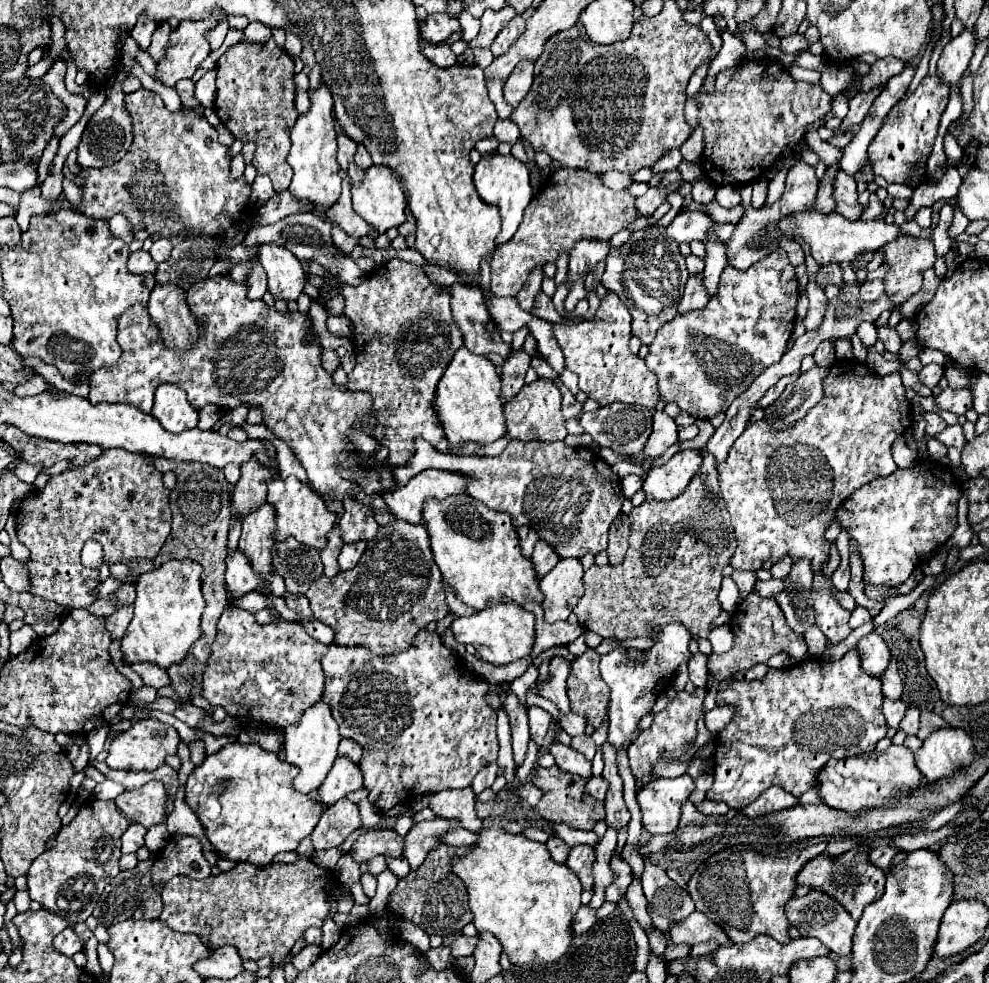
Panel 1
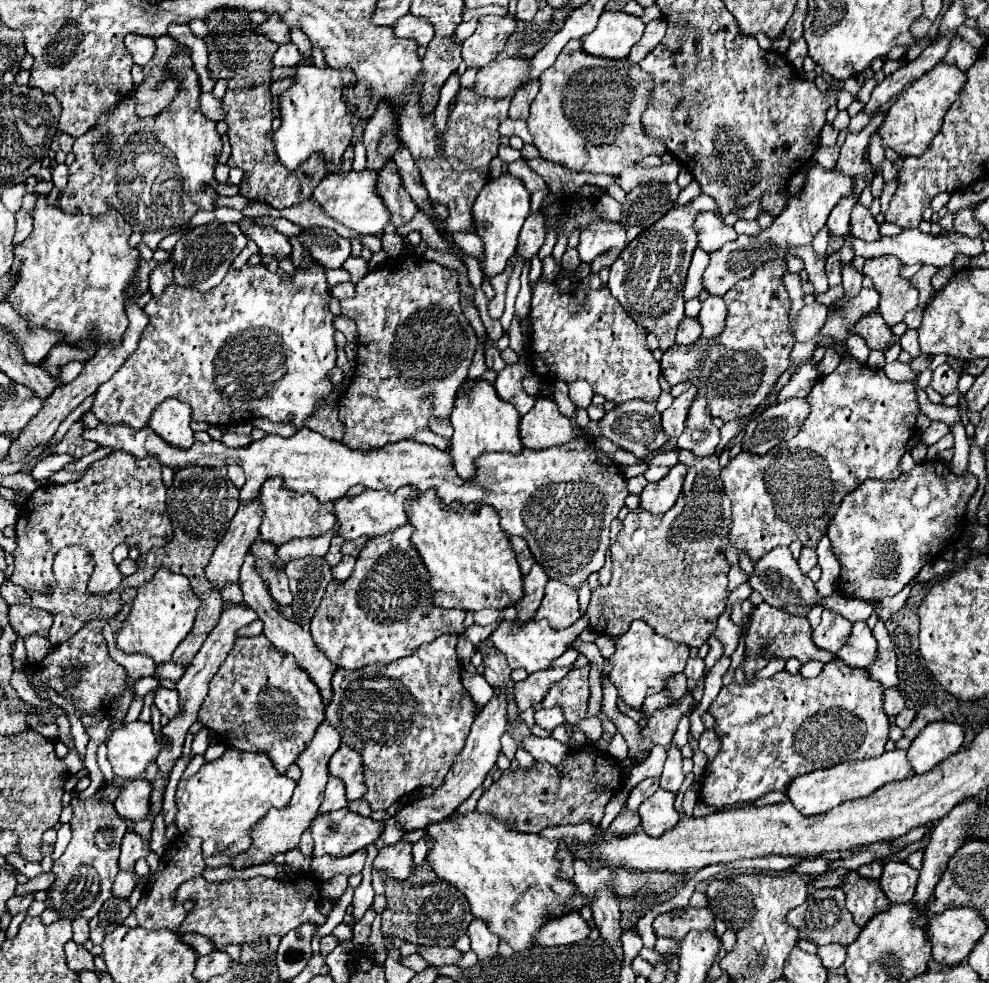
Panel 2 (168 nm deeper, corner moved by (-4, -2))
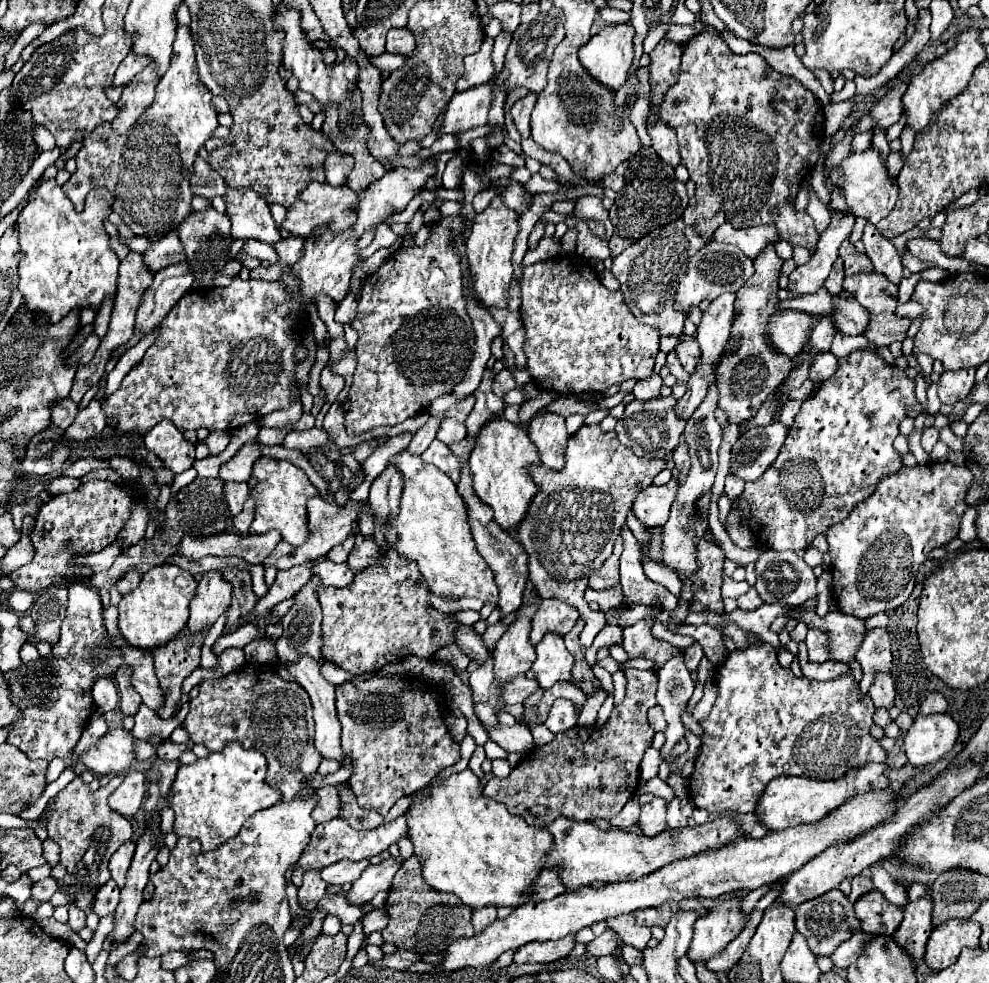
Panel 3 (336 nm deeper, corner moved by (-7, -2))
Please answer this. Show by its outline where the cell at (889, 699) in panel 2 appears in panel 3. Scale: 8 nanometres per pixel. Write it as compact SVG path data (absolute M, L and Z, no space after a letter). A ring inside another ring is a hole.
M875 673L875 681L869 687L869 697L873 699L875 707L891 709L895 701L895 683L889 673Z

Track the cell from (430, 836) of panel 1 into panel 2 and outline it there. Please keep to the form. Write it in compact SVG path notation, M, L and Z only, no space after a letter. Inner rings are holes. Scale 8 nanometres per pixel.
M398 841L394 845L384 845L374 859L376 869L386 869L388 877L392 879L406 879L414 873L414 859L412 859L412 843Z

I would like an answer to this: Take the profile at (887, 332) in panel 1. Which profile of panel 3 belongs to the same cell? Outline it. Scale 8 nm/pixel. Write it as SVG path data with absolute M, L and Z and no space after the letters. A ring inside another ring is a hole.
M839 297L835 301L831 319L837 331L841 331L843 335L863 335L863 329L867 329L867 311L859 307L855 299Z

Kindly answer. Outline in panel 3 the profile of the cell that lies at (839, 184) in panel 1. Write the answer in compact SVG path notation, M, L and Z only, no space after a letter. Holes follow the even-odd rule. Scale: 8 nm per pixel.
M867 223L861 241L865 245L865 255L871 259L875 271L885 275L891 283L899 285L903 279L903 275L901 275L903 265L901 265L901 259L897 255L897 249L893 247L893 243L889 239L885 239L881 233L877 233L873 223Z

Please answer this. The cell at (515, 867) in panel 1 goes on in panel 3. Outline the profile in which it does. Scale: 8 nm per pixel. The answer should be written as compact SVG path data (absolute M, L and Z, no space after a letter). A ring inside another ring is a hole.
M471 769L453 773L447 779L435 779L429 785L429 795L417 799L407 809L407 837L413 843L413 851L419 857L423 879L435 891L445 891L457 895L471 909L485 905L495 907L519 907L531 899L525 889L537 879L543 869L543 861L553 845L551 833L547 829L535 829L523 821L519 815L511 815L503 803L485 797L477 775Z

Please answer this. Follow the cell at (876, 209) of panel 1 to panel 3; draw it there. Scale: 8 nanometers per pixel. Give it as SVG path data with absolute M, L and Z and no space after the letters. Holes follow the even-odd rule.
M891 151L889 155L887 155L887 167L889 167L889 173L893 175L893 177L897 177L897 173L901 171L901 167L903 167L903 155L901 155L901 151Z

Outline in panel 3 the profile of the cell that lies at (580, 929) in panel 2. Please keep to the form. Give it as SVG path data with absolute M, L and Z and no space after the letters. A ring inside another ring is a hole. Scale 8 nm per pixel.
M573 935L563 937L557 941L543 941L543 943L527 943L515 951L515 963L551 963L563 959L575 945Z

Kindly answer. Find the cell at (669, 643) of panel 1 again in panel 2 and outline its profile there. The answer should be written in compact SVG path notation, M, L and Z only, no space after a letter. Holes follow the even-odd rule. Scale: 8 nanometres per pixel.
M634 621L630 625L628 633L624 633L624 637L620 637L616 641L616 651L608 659L610 665L612 665L608 677L616 685L620 699L630 709L640 709L642 701L648 695L660 693L664 689L668 677L684 671L686 659L688 659L688 651L690 651L688 645L672 641L668 637L660 637L648 623Z

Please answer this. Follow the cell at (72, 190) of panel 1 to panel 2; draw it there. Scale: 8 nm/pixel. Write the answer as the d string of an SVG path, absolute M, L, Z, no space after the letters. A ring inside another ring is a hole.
M60 163L60 165L52 171L52 181L54 181L54 185L56 185L58 191L62 191L62 189L66 187L66 183L68 183L68 165L66 165L66 163Z

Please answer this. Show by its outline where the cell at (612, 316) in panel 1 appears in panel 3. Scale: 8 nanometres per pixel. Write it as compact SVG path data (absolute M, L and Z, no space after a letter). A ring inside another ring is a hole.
M579 255L553 257L525 267L521 283L521 317L525 327L523 347L527 369L539 389L557 391L561 395L605 393L615 383L623 383L631 377L645 379L653 375L655 357L660 351L659 331L639 323L629 311L623 293L603 287L595 271Z

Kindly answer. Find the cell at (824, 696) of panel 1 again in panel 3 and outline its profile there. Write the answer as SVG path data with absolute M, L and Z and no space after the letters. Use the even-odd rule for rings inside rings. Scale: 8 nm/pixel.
M763 643L763 645L751 645L749 649L745 651L731 651L727 661L723 665L717 667L715 671L715 685L719 689L717 693L717 699L713 703L713 709L711 713L707 715L707 719L699 721L701 729L703 729L703 737L701 737L701 751L699 755L695 757L695 769L689 777L689 789L691 789L691 799L695 803L697 809L705 809L709 813L717 813L717 815L725 815L725 813L749 813L757 807L757 801L759 801L759 795L763 793L763 789L767 787L767 783L775 777L781 777L781 775L797 775L797 777L807 777L807 779L817 779L817 781L835 781L835 779L841 779L849 773L849 769L859 769L859 767L865 767L867 763L885 763L887 759L887 753L885 749L871 737L869 733L869 727L873 725L873 711L875 711L875 705L871 705L871 697L863 697L859 699L859 687L853 679L853 675L849 673L847 677L839 677L839 681L813 681L813 679L807 679L807 677L795 677L791 673L791 669L785 669L777 663L777 655L775 655L775 647L769 645L769 643Z

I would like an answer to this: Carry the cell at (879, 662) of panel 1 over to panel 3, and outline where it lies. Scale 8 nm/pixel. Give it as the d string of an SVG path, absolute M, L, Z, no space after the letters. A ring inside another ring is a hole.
M791 609L789 617L803 621L809 629L819 629L829 635L829 657L835 661L849 663L855 657L855 649L859 649L859 641L863 641L865 621L859 621L851 615L843 615L839 611L829 611L825 617L819 617L815 611Z

